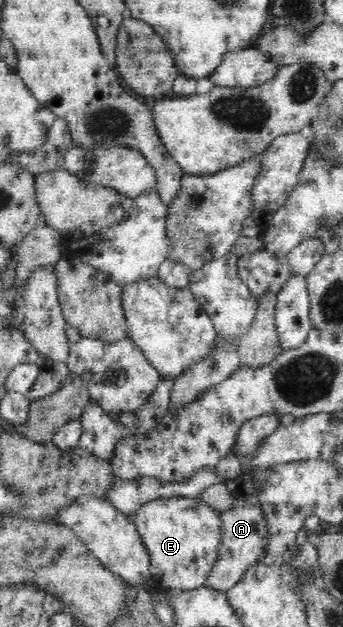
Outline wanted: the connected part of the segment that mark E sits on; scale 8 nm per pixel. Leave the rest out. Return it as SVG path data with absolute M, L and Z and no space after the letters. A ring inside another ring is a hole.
M179 495L147 501L131 519L149 554L152 579L167 590L190 590L206 583L221 542L217 511L198 498Z

